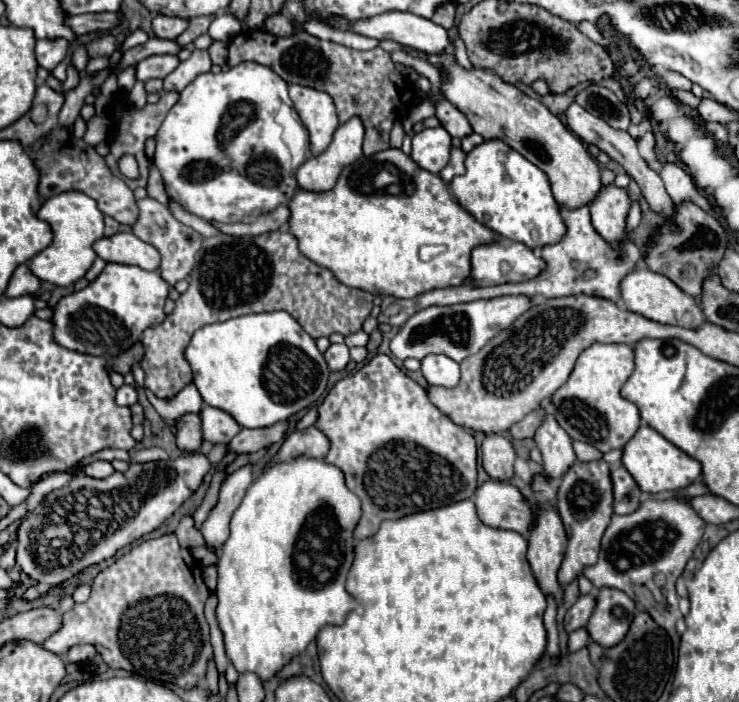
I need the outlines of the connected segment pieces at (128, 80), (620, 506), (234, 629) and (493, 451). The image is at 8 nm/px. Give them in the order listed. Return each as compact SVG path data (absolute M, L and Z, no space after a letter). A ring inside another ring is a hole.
M135 65L124 69L118 74L118 86L121 91L129 92L136 83Z
M623 465L611 467L611 481L613 481L613 511L619 515L635 511L639 507L641 489L637 487L635 479L627 473Z
M297 457L291 463L277 463L271 465L269 469L265 469L265 473L261 473L251 487L247 489L247 495L243 497L239 509L233 513L231 517L231 535L225 541L225 545L221 547L219 553L219 583L217 583L217 597L219 597L219 605L217 605L217 621L219 627L223 631L223 641L225 641L225 651L229 661L235 665L237 673L257 673L257 677L261 681L269 681L271 677L275 677L293 657L301 655L305 651L305 647L315 639L315 635L327 627L327 625L341 625L345 621L345 617L349 615L349 611L355 609L355 599L351 599L351 595L345 591L345 577L347 571L351 569L353 563L353 529L355 523L361 515L361 505L359 505L359 497L353 495L343 479L343 473L339 471L339 467L335 465L327 465L321 459L309 459L309 457Z
M491 433L485 437L481 445L481 461L483 469L489 473L495 481L509 481L513 477L513 463L515 463L515 449L509 439L503 435Z

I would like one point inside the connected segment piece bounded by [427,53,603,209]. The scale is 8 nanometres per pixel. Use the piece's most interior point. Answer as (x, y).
(496, 110)

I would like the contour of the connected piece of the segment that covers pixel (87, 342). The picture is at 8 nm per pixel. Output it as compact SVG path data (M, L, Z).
M107 263L85 289L73 291L57 301L49 319L53 325L53 339L71 351L105 359L115 357L133 347L145 329L167 317L163 311L167 293L169 287L157 271L145 271L135 265Z

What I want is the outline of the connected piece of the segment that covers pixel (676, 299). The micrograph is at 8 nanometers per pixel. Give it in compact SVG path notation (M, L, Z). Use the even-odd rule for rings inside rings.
M641 267L629 273L623 279L621 291L623 291L625 307L651 321L657 321L663 325L675 325L683 329L699 329L707 321L703 315L703 307L691 295L679 291L679 287L675 287L675 283L671 283L671 279L667 279L665 275L647 271L647 267Z

